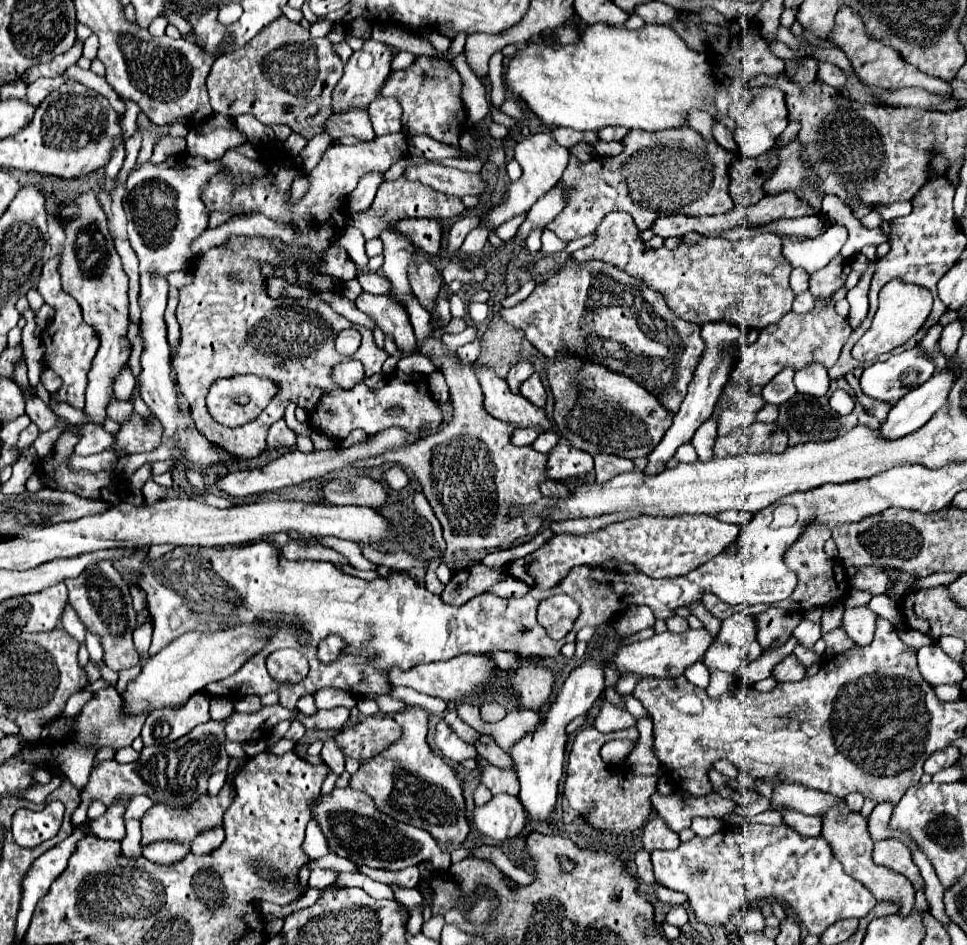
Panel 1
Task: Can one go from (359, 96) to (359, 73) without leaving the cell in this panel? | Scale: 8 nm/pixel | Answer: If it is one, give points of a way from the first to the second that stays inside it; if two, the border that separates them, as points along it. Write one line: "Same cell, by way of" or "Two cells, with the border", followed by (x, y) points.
Same cell, by way of (358, 85)

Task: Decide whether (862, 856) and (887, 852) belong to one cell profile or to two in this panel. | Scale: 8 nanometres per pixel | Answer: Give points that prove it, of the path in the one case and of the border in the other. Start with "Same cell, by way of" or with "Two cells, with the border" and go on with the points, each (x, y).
Two cells, with the border (873, 841), (873, 861), (877, 865), (885, 866), (890, 868), (890, 870), (894, 870), (894, 872), (907, 876), (917, 891)

